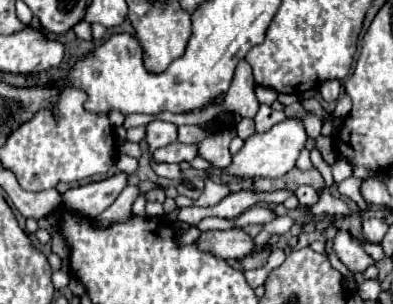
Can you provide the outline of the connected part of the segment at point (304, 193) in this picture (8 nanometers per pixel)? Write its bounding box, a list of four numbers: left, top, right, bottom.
[293,185,319,205]

